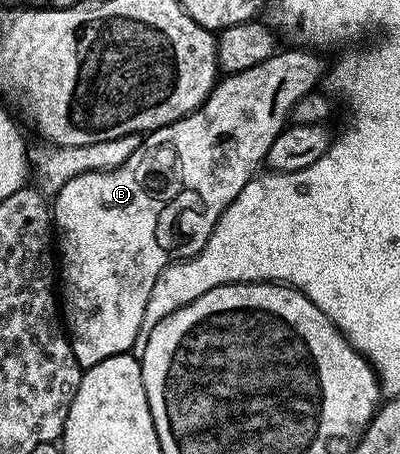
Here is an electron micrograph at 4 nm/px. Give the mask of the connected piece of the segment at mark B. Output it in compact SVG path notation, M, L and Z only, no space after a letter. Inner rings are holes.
M305 48L306 50L284 49L272 53L267 59L263 59L263 63L259 63L247 71L222 76L213 86L208 99L196 111L188 113L186 117L175 123L167 123L163 127L154 129L151 133L144 134L137 149L122 165L114 169L75 175L67 183L63 183L63 187L52 198L51 212L53 224L57 228L55 245L59 250L59 301L63 306L64 316L67 318L67 332L73 354L83 367L103 363L103 359L111 359L111 355L128 353L133 349L135 335L139 335L139 327L143 323L143 311L147 311L147 298L151 296L151 287L155 287L155 279L159 279L161 272L173 262L185 261L189 257L194 257L205 246L207 239L211 239L211 231L223 215L225 208L236 199L239 191L243 191L243 187L247 187L247 183L252 177L258 176L271 143L275 143L275 139L285 130L287 122L292 118L295 103L299 103L299 99L303 99L303 95L314 92L320 86L317 85L320 81L322 84L327 73L327 65L321 62L321 57L317 54L320 52L310 51L308 48Z

